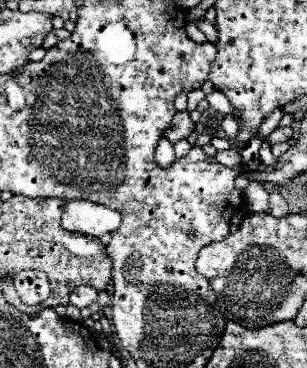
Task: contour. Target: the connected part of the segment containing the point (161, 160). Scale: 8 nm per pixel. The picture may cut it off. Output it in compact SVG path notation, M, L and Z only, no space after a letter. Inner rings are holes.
M160 138L158 146L156 146L156 162L158 162L162 168L168 168L174 160L176 160L176 156L174 156L172 144L170 144L166 138Z

